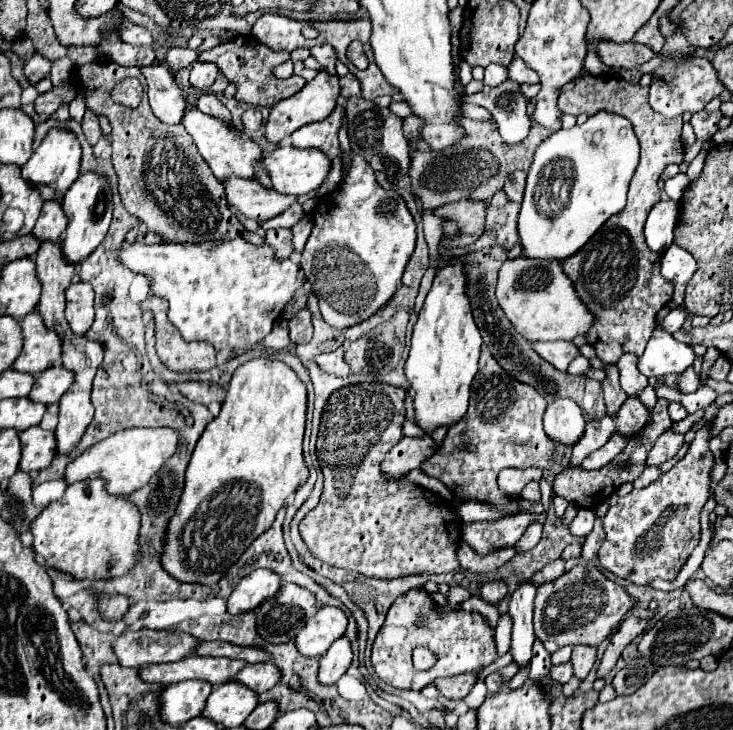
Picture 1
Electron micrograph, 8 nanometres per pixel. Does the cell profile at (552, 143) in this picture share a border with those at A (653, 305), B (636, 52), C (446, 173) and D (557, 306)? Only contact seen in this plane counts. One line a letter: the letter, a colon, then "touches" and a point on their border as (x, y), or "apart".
A: touches (630, 180)
B: apart
C: touches (534, 152)
D: touches (541, 259)

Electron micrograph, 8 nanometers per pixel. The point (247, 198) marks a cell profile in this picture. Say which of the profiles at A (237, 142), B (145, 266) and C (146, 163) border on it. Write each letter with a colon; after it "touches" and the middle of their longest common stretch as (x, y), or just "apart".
A: touches (237, 175)
B: apart
C: touches (224, 193)

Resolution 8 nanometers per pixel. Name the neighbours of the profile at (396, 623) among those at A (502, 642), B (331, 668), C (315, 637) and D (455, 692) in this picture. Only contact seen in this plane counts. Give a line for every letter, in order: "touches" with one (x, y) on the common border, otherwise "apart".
A: touches (495, 643)
B: apart
C: apart
D: touches (454, 675)

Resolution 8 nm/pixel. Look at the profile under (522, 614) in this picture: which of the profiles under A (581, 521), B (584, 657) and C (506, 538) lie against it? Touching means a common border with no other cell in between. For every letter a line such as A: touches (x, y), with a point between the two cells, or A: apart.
A: apart
B: apart
C: apart

